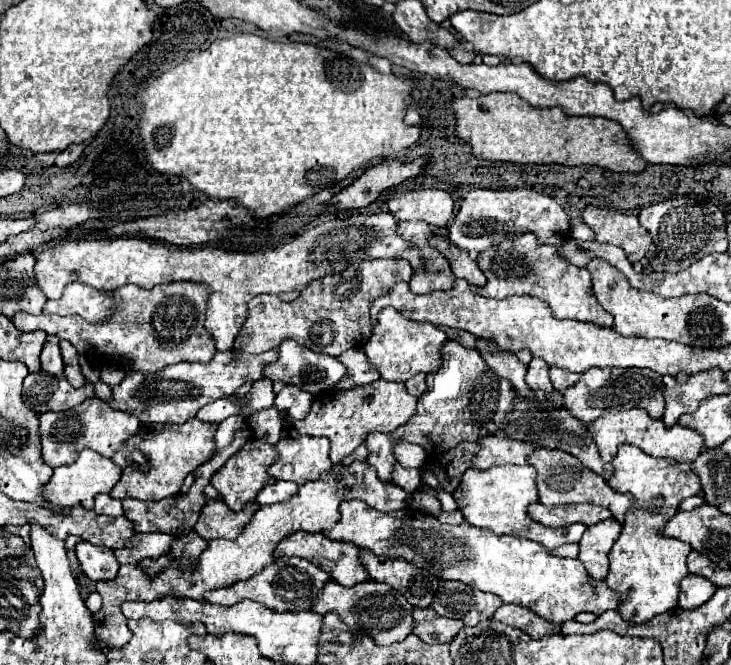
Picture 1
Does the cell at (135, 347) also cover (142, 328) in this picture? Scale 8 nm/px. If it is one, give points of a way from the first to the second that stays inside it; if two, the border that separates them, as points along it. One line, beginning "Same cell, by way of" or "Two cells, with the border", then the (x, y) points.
Same cell, by way of (133, 346)

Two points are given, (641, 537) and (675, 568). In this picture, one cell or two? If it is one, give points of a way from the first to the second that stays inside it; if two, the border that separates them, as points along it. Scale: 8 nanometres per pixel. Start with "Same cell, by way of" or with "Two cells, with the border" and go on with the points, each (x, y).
Same cell, by way of (653, 559), (669, 573)

